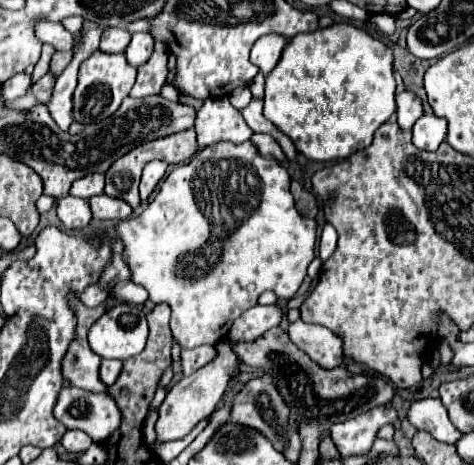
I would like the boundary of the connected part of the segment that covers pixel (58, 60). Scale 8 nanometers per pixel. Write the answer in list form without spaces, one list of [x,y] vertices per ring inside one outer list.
[[[73,45],[73,49],[69,49],[69,51],[55,51],[55,55],[53,55],[53,59],[51,59],[51,65],[49,65],[49,71],[53,71],[53,77],[55,77],[55,79],[57,79],[59,73],[63,73],[63,69],[69,65],[71,53],[75,53],[75,45]]]

